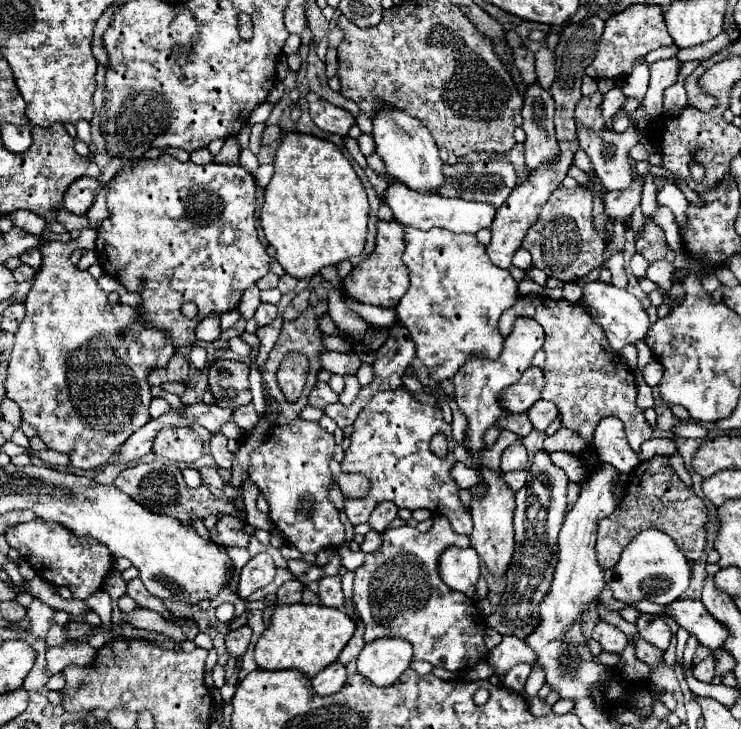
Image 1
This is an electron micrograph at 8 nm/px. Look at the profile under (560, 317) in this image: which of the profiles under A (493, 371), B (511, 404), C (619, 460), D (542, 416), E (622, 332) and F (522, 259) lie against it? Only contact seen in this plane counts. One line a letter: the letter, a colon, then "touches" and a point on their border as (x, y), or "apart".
A: touches (536, 323)
B: touches (543, 383)
C: touches (623, 428)
D: touches (552, 403)
E: touches (600, 325)
F: apart

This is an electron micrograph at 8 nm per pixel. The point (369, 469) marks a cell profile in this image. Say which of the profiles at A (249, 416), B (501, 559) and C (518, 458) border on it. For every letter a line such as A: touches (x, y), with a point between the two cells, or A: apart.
A: apart
B: touches (472, 523)
C: apart

